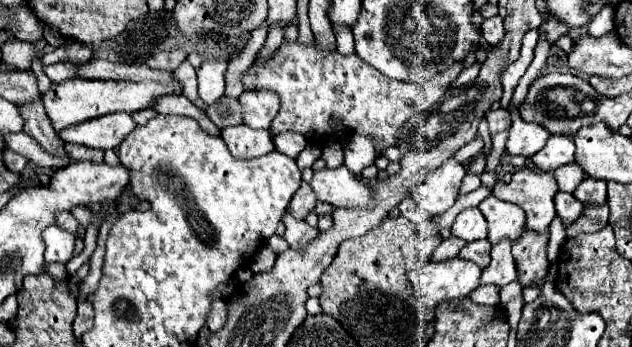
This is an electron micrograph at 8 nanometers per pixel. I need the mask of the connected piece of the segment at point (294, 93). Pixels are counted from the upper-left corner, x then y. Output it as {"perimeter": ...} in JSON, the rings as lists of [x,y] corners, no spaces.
{"perimeter":[[[285,40],[279,50],[269,58],[255,62],[243,76],[243,90],[269,90],[281,100],[281,108],[271,122],[271,134],[297,132],[307,140],[327,138],[333,140],[335,130],[331,122],[341,122],[347,136],[361,134],[373,138],[377,156],[383,150],[397,144],[399,130],[405,122],[437,104],[463,70],[463,62],[453,62],[445,72],[439,72],[427,82],[399,82],[383,76],[357,54],[339,54],[339,50],[319,50],[315,42],[301,44],[299,40]]]}

